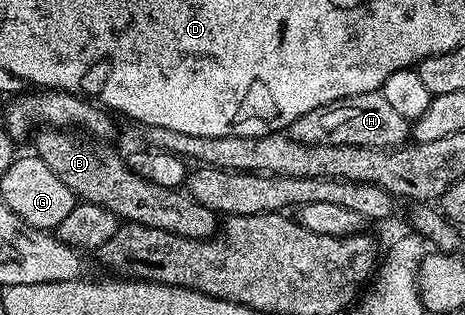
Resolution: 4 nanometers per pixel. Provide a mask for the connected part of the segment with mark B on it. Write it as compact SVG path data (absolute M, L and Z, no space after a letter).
M41 129L36 132L32 143L34 147L32 150L37 158L45 162L47 169L51 169L51 173L55 173L55 177L59 177L59 181L63 181L67 189L71 189L74 197L87 203L103 205L103 209L111 209L111 213L115 213L118 220L147 225L151 229L167 229L167 233L192 239L212 239L218 234L219 217L211 209L207 209L207 205L199 205L199 201L195 201L184 190L151 185L151 181L143 181L139 173L135 173L127 166L122 152L108 147L110 145L108 142L98 141L69 129Z

